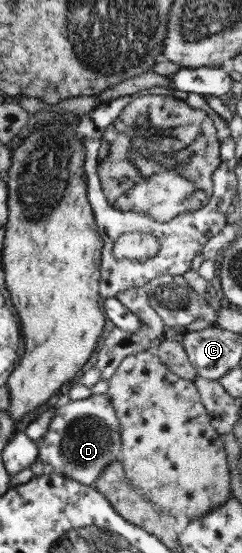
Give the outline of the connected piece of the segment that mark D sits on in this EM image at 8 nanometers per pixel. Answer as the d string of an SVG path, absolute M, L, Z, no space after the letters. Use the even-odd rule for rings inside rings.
M106 393L91 394L82 400L62 400L55 406L46 432L35 443L37 458L50 471L84 486L94 487L96 479L110 462L122 460L118 421L113 416L112 401Z

